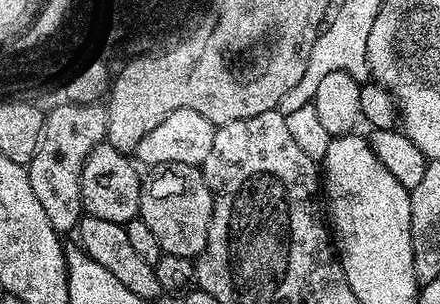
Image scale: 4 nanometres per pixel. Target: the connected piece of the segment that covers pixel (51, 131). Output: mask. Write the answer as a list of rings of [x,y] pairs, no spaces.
[[[62,101],[59,104],[59,107],[45,112],[42,136],[26,171],[36,200],[47,213],[48,221],[57,232],[65,233],[73,232],[84,214],[80,197],[82,166],[94,146],[105,140],[106,107],[98,103],[76,105]]]

